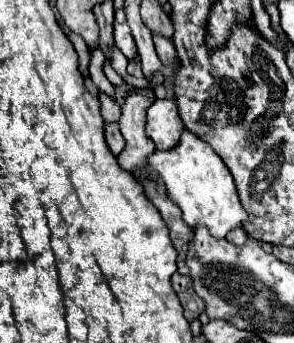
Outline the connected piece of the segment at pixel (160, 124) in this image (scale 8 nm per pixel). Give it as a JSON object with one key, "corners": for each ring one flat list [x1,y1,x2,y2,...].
{"corners":[[155,100,147,108,145,134,153,140,157,150,169,150,179,142,183,122,177,116,175,100]]}

